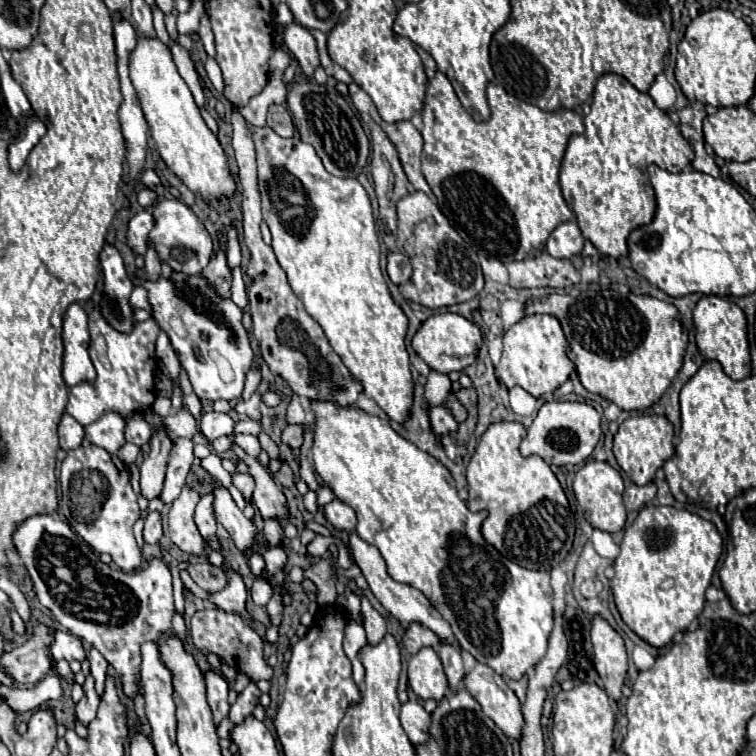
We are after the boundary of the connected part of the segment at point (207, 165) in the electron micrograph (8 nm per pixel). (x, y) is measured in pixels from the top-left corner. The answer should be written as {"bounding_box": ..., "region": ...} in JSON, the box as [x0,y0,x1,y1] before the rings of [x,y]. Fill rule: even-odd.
{"bounding_box":[129,32,235,202],"region":[[[137,32],[137,46],[129,54],[129,78],[137,90],[151,136],[167,168],[205,202],[215,202],[219,196],[233,196],[235,182],[229,174],[225,152],[203,122],[191,90],[177,72],[169,46],[159,38],[147,38]]]}

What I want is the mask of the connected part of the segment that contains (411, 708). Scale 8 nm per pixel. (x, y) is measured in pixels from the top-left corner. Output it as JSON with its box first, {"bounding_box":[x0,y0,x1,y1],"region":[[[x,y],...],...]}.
{"bounding_box":[401,700,431,746],"region":[[[411,700],[401,706],[401,724],[413,746],[427,744],[431,714],[427,714],[419,702]]]}

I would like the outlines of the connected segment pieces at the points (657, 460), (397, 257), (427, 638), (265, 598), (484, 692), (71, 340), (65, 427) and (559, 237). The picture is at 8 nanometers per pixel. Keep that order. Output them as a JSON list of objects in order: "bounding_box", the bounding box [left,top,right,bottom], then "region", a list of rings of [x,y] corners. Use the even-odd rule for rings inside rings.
[{"bounding_box":[613,414,675,486],"region":[[[643,414],[643,416],[627,418],[625,422],[621,422],[613,440],[613,454],[617,458],[617,464],[639,486],[651,482],[655,472],[663,466],[667,458],[673,456],[673,452],[675,452],[673,424],[665,416],[657,416],[657,414]]]},{"bounding_box":[387,252,411,286],"region":[[[391,252],[387,256],[387,274],[393,284],[401,286],[411,278],[411,264],[409,258],[401,252]]]},{"bounding_box":[403,624,439,654],"region":[[[409,624],[403,634],[403,646],[407,648],[409,654],[417,654],[425,646],[435,648],[437,644],[439,644],[439,638],[435,638],[435,634],[431,630],[427,630],[425,626],[419,626],[419,624]]]},{"bounding_box":[251,580,271,606],"region":[[[255,580],[251,588],[251,598],[257,606],[265,606],[271,600],[271,588],[263,580]]]},{"bounding_box":[463,664,523,738],"region":[[[477,664],[463,680],[465,690],[481,704],[483,714],[489,716],[507,738],[523,738],[521,702],[505,680],[487,664]]]},{"bounding_box":[61,304,97,388],"region":[[[71,304],[63,322],[63,366],[61,374],[69,388],[89,382],[93,384],[97,374],[89,358],[89,324],[87,314],[79,304]]]},{"bounding_box":[59,414,83,450],"region":[[[63,414],[59,422],[59,446],[63,450],[73,450],[79,448],[81,442],[83,442],[83,426],[69,414]]]},{"bounding_box":[547,220,583,258],"region":[[[575,220],[561,224],[553,230],[553,234],[547,240],[547,252],[555,258],[571,258],[573,254],[579,254],[583,248],[583,234]]]}]

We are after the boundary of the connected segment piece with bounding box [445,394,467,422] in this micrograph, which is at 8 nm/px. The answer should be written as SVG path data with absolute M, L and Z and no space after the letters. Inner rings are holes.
M451 394L451 396L449 396L445 402L447 402L447 406L451 406L451 412L455 414L455 420L457 420L457 422L463 422L463 420L467 418L465 408L459 404L459 400L457 400L453 394Z

